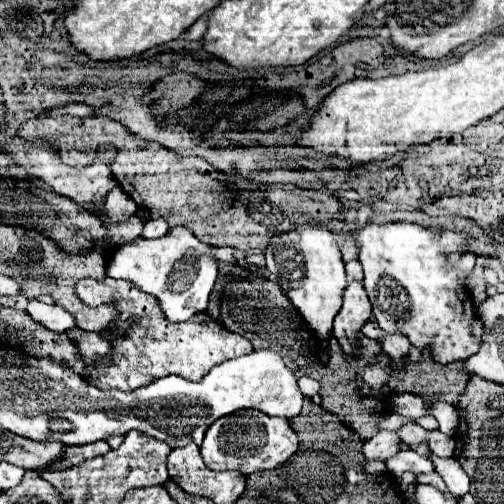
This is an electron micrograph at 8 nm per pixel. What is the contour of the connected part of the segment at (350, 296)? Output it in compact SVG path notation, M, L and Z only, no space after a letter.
M351 281L343 291L341 311L333 321L333 335L339 339L347 355L359 353L359 349L353 349L353 345L357 343L359 331L369 321L369 317L371 317L371 303L365 287L361 281Z

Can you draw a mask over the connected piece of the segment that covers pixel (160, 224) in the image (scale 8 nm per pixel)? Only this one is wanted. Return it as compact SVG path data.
M163 217L159 219L151 219L151 221L147 221L145 223L145 229L143 229L143 237L161 237L161 235L165 235L169 231L169 225L167 225L167 221L163 221Z

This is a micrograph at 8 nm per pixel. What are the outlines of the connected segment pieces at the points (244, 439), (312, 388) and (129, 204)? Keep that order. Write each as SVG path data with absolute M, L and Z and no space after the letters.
M231 413L227 417L219 417L207 431L201 443L201 455L209 469L227 471L235 469L243 475L251 475L255 471L275 469L285 463L299 447L297 433L291 429L285 417L267 417L265 413Z
M301 377L299 379L299 389L305 397L313 397L319 391L319 383L313 381L313 377Z
M115 187L115 189L111 189L111 193L105 199L105 211L111 219L123 219L123 217L129 217L131 213L135 213L137 205L119 187Z

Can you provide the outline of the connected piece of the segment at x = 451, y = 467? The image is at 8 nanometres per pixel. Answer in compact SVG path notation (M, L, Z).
M431 455L431 461L435 465L435 471L443 477L445 485L449 487L449 491L457 497L463 497L465 493L469 493L469 485L471 485L471 479L469 475L463 471L461 463L455 459L455 457L437 457L437 455Z

